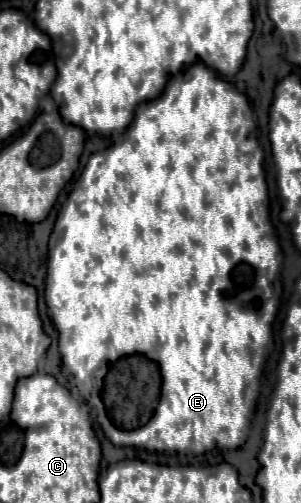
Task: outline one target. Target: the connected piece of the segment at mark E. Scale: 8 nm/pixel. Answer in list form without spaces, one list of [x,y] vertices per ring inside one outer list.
[[[195,63],[183,69],[181,73],[171,77],[161,97],[141,103],[137,107],[137,113],[125,131],[125,139],[119,145],[107,151],[93,153],[89,157],[75,188],[58,212],[53,233],[49,237],[45,301],[53,325],[59,331],[59,353],[63,359],[61,361],[63,367],[71,373],[71,381],[81,389],[83,399],[91,405],[93,421],[101,427],[107,439],[113,445],[117,445],[115,447],[123,445],[123,447],[136,448],[138,453],[139,450],[147,449],[146,451],[150,453],[164,454],[167,459],[167,464],[164,465],[168,466],[202,466],[202,463],[204,466],[210,462],[210,454],[207,455],[209,451],[211,451],[211,466],[215,466],[219,464],[216,459],[220,453],[218,451],[243,445],[249,433],[249,423],[258,396],[261,365],[265,363],[265,357],[269,353],[271,323],[275,313],[263,313],[263,307],[269,301],[279,303],[281,251],[277,247],[277,237],[269,217],[263,151],[251,129],[253,123],[249,115],[251,115],[251,107],[245,95],[239,93],[231,83],[225,83],[215,71],[211,71],[203,63]]]

